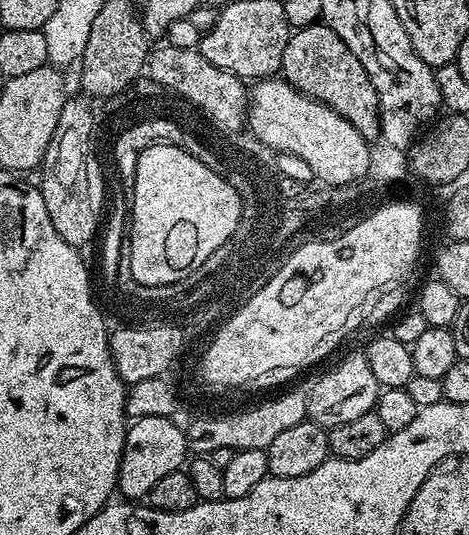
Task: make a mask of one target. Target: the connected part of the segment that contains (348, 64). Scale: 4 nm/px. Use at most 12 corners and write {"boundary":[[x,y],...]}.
{"boundary":[[323,24],[293,29],[280,74],[380,138],[362,60]]}

